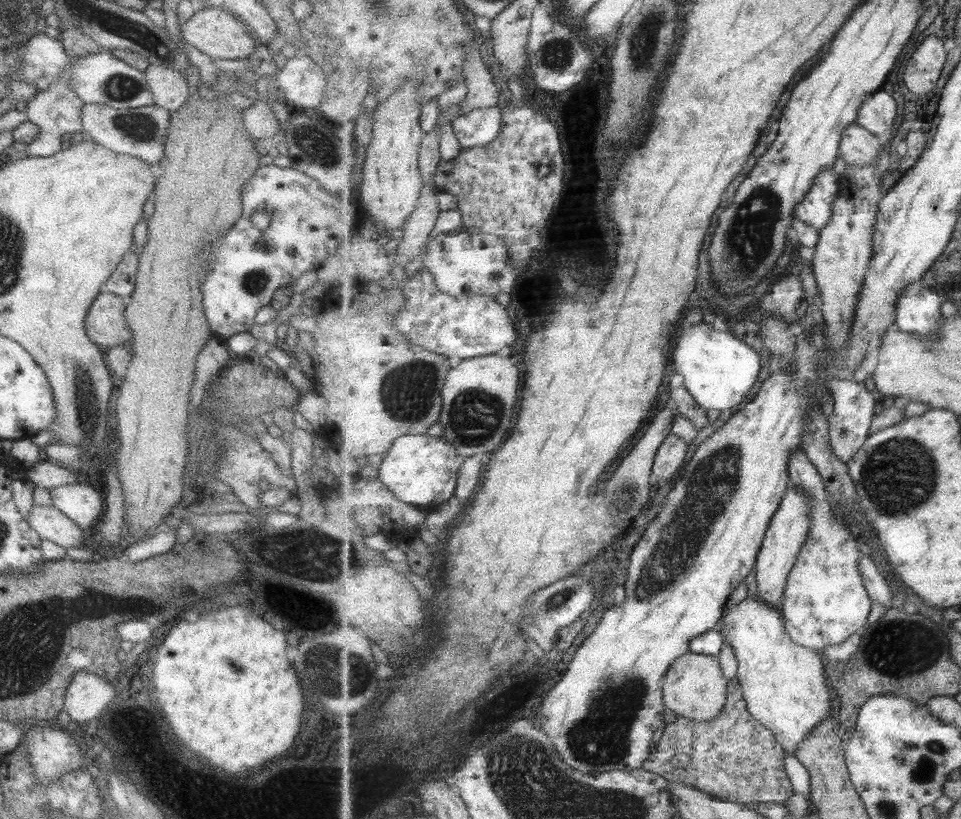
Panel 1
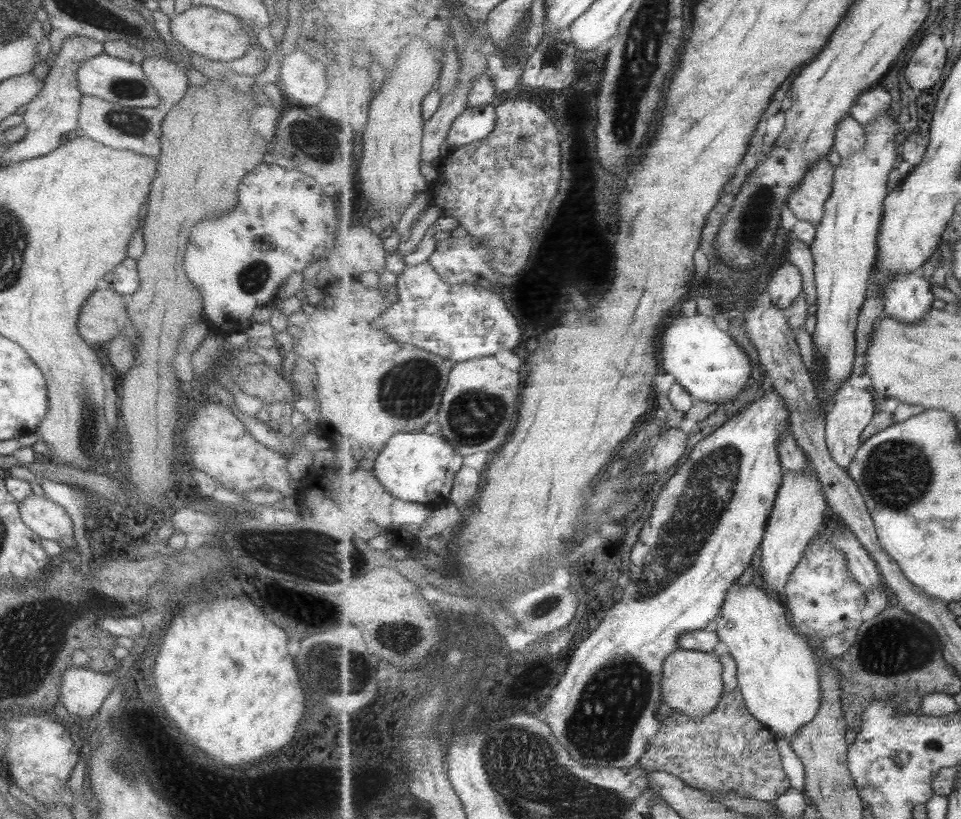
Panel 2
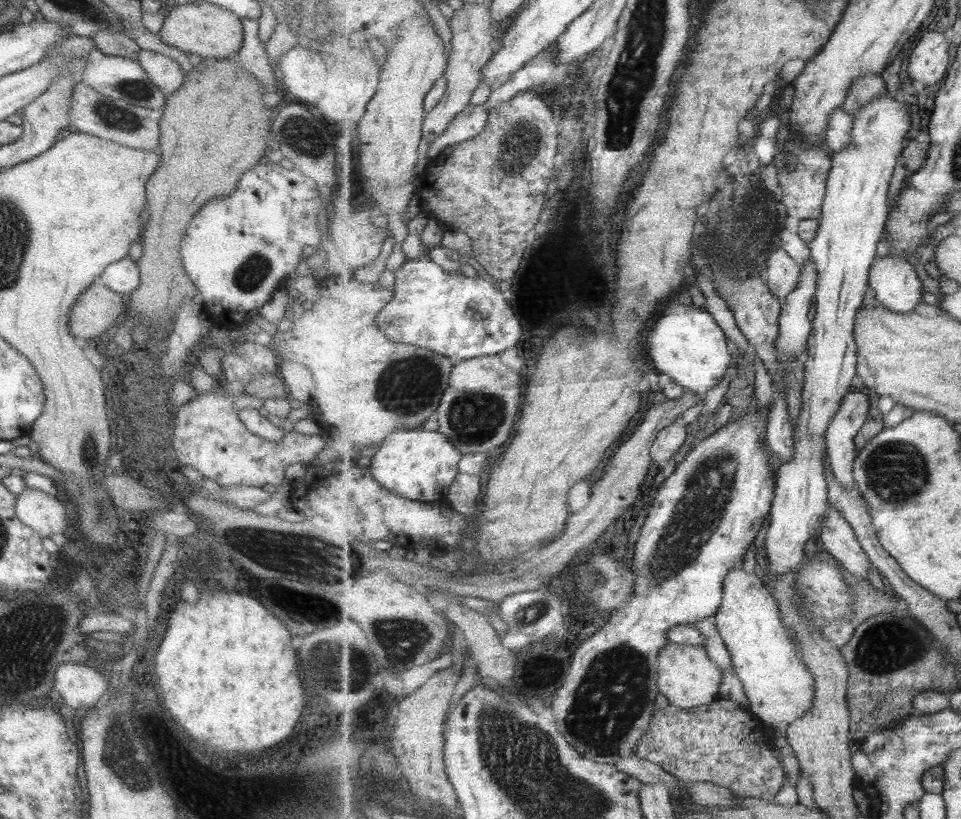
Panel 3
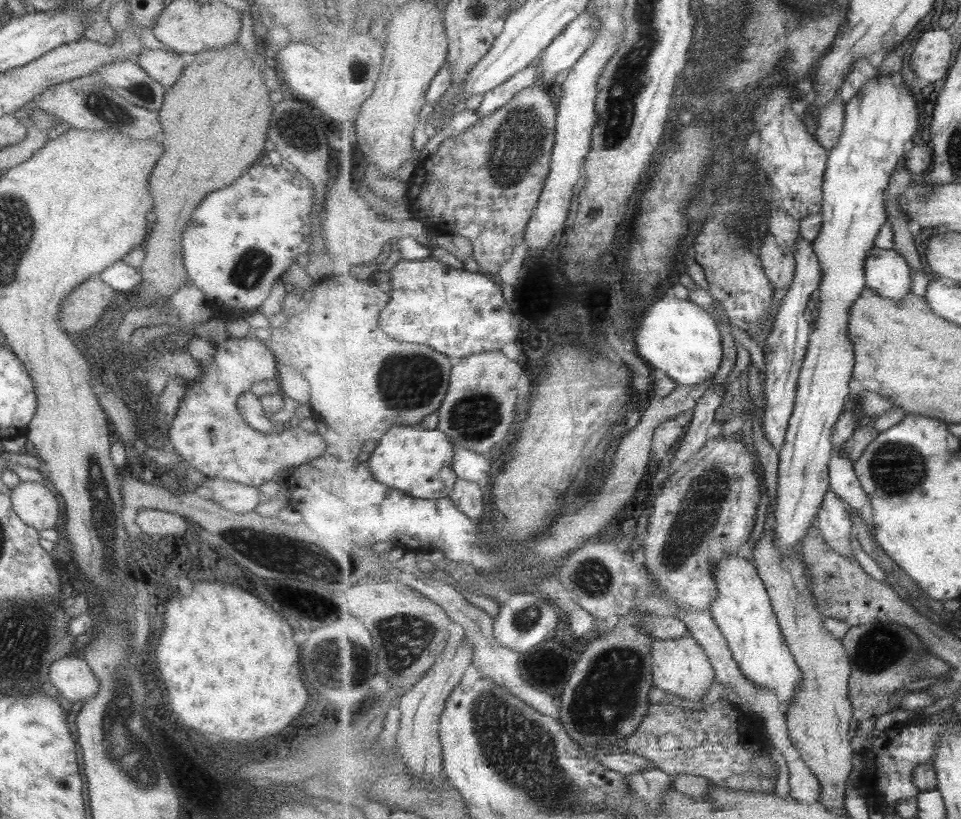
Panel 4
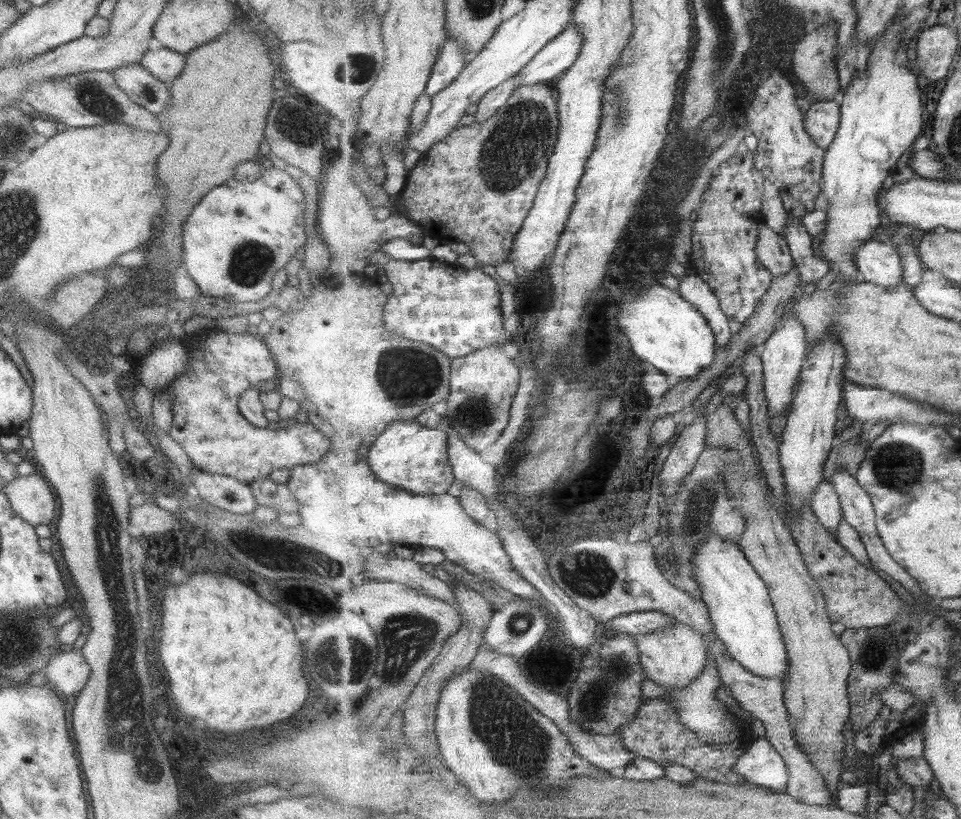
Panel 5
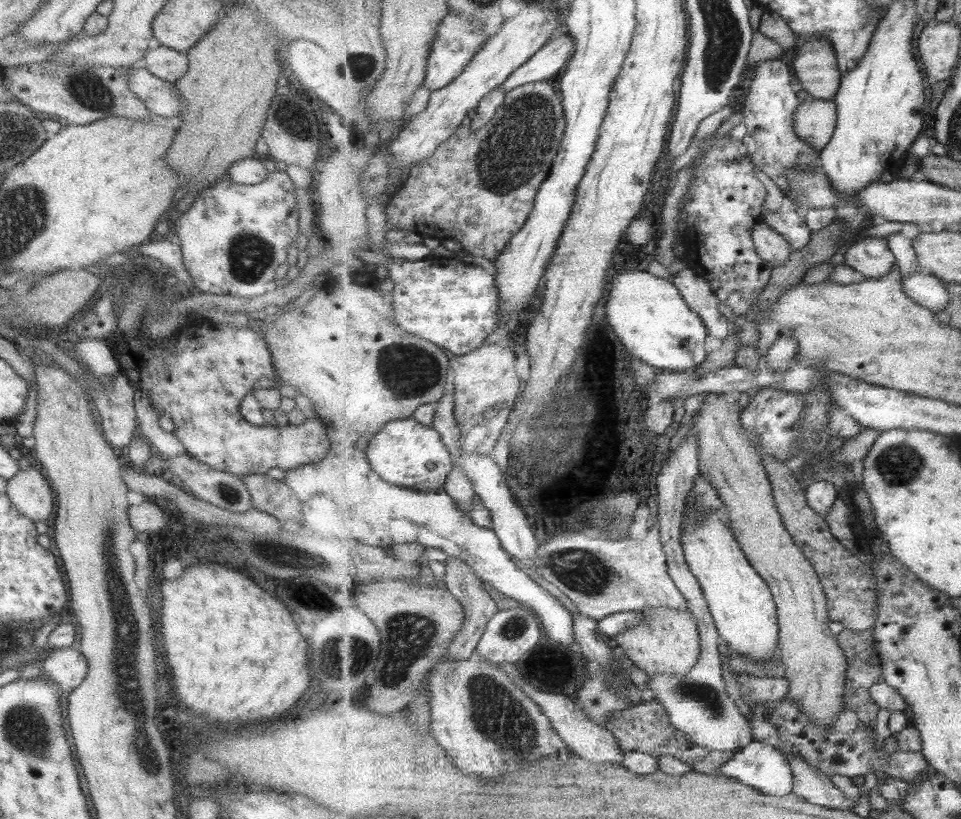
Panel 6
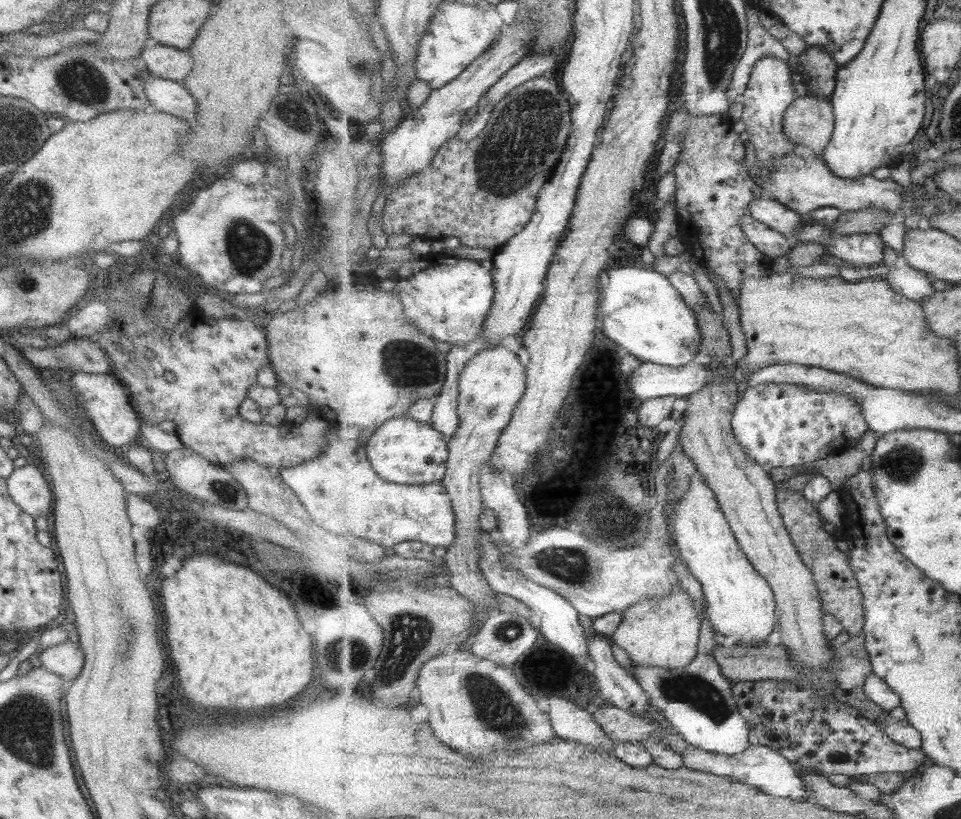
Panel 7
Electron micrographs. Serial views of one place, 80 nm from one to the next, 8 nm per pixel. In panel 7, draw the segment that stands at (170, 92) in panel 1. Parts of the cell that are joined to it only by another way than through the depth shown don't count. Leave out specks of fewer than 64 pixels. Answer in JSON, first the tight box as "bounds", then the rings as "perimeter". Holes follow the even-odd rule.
{"bounds":[139,43,192,82],"perimeter":[[[157,43],[143,47],[139,53],[153,77],[175,82],[187,77],[192,69],[192,58],[187,50]]]}

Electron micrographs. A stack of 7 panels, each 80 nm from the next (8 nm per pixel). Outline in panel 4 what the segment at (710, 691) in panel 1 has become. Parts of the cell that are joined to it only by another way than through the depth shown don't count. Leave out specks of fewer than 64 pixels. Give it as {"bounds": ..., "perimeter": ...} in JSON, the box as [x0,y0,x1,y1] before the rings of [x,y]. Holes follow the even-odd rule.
{"bounds":[652,635,716,701],"perimeter":[[[691,635],[652,642],[654,685],[685,700],[697,701],[707,694],[716,679],[716,670],[705,649]]]}

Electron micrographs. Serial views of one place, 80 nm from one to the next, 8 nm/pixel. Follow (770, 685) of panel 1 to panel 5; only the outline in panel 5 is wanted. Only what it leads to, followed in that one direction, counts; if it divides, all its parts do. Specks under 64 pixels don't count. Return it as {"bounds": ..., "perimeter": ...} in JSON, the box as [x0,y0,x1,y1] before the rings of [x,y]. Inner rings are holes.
{"bounds":[694,533,788,680],"perimeter":[[[715,533],[698,546],[694,556],[694,575],[702,590],[702,599],[709,607],[714,632],[725,643],[731,657],[757,676],[785,680],[788,650],[776,606],[768,584],[749,563],[740,545]]]}

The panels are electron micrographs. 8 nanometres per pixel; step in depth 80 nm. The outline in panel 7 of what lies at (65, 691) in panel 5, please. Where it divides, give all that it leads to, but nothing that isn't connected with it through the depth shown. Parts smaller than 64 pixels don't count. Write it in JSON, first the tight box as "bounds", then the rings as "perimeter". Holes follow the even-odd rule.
{"bounds":[39,639,84,683],"perimeter":[[[67,639],[45,648],[39,653],[40,666],[58,674],[67,683],[71,682],[84,663],[84,654],[78,642]]]}

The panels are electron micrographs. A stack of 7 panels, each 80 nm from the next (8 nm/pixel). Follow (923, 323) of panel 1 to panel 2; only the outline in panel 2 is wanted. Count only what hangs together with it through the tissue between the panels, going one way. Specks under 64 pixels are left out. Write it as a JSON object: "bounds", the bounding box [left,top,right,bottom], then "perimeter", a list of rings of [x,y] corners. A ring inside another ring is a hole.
{"bounds":[883,272,933,323],"perimeter":[[[919,272],[897,273],[885,286],[883,314],[906,323],[920,321],[933,304],[931,282]]]}

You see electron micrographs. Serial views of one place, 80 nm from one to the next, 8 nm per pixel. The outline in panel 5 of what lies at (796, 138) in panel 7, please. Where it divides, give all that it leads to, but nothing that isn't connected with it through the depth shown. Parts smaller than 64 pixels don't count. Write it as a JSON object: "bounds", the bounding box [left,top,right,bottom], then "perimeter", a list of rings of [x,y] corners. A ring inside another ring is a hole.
{"bounds":[804,100,841,150],"perimeter":[[[812,100],[804,114],[804,127],[811,138],[827,150],[835,140],[841,120],[841,101]]]}

